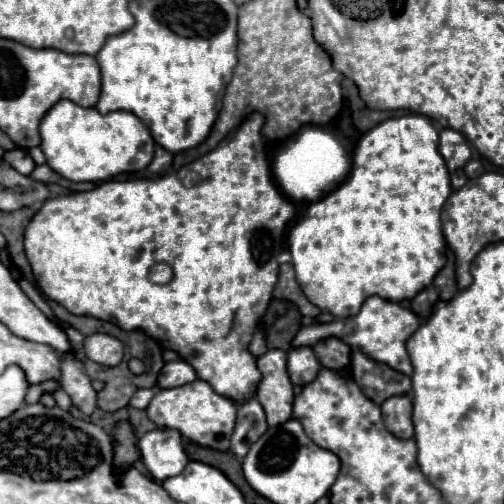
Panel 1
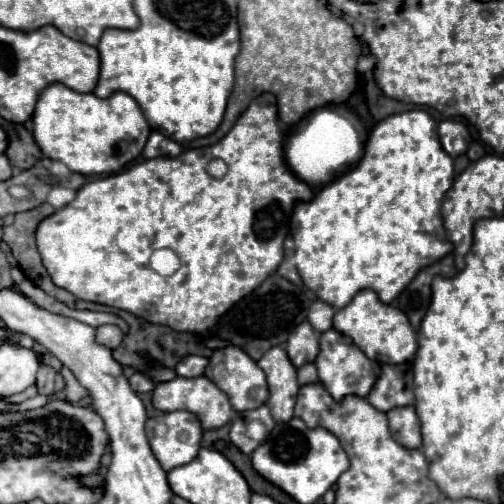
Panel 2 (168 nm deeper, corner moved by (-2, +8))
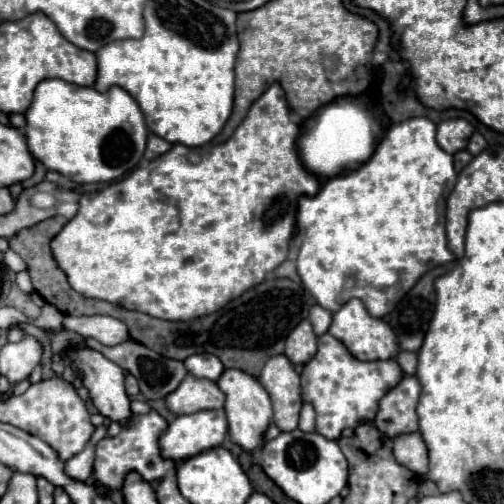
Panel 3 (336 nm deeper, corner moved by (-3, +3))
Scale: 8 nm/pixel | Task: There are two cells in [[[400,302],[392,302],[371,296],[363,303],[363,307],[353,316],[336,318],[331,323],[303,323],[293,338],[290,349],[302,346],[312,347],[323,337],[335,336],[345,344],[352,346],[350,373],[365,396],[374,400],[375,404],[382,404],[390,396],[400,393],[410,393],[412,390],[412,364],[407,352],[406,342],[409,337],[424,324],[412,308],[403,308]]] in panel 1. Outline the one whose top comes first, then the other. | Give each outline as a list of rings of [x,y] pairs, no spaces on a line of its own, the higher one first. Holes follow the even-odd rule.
[[[371,296],[365,300],[363,307],[353,316],[336,318],[331,323],[303,323],[293,338],[290,349],[302,346],[312,347],[316,341],[323,339],[323,337],[335,336],[335,338],[343,340],[345,344],[352,346],[352,349],[359,348],[372,360],[384,362],[390,368],[410,376],[412,375],[412,364],[406,342],[424,324],[425,320],[413,312],[412,308],[403,308],[399,303],[386,300],[381,296]]]
[[[359,348],[352,349],[349,371],[365,396],[378,405],[390,396],[410,393],[412,390],[410,376],[390,368],[384,362],[372,360]]]

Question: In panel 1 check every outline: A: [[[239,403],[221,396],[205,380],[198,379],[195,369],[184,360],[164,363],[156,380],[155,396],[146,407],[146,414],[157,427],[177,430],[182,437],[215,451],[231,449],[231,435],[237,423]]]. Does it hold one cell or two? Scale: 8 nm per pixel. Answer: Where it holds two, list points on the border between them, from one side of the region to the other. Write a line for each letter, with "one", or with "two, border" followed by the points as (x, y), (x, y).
A: two, border (197, 379), (174, 387), (156, 388)

